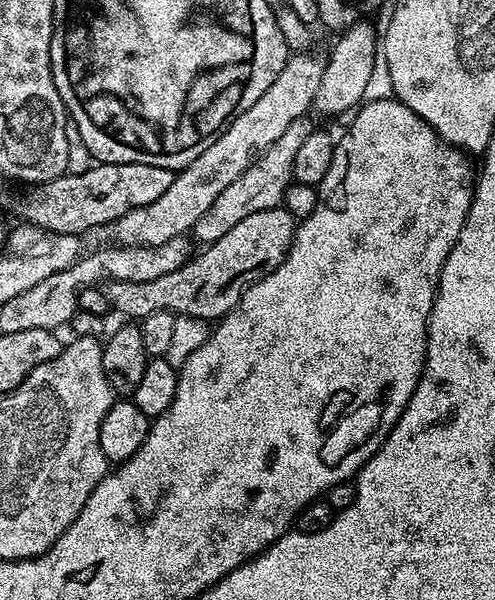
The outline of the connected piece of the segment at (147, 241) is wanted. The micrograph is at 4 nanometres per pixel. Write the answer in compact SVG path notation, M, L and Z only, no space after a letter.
M289 55L284 61L282 70L271 77L270 90L266 90L266 94L262 94L262 98L258 98L258 102L251 104L250 110L235 116L234 122L230 122L228 129L207 150L202 150L202 154L198 154L198 158L194 158L194 162L179 169L173 175L166 194L161 194L157 200L150 202L150 206L138 206L138 210L130 210L130 214L118 218L114 225L115 243L130 248L153 248L160 246L162 242L170 242L175 236L191 233L198 218L202 218L202 214L206 214L206 210L210 210L214 198L218 198L218 194L222 194L222 190L226 190L226 186L230 186L239 178L254 163L261 152L265 152L276 142L286 131L286 126L290 126L295 120L303 119L308 114L306 112L312 108L314 98L318 94L318 82L322 82L324 73L324 60L312 55Z

